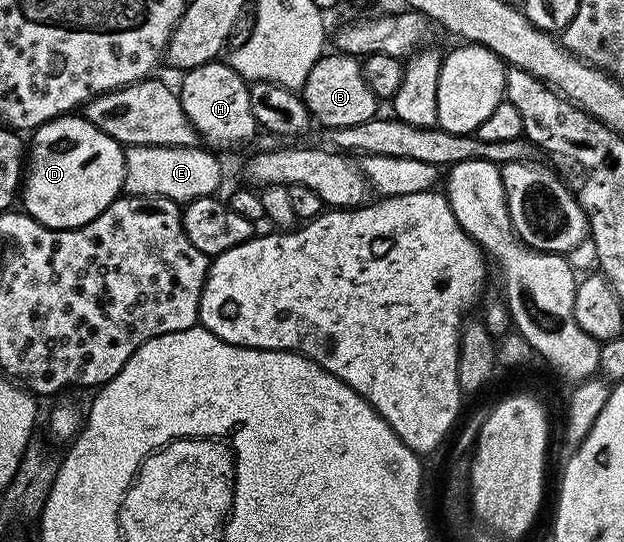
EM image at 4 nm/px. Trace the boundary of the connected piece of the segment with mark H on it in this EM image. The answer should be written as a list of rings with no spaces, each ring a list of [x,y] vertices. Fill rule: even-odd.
[[[211,61],[199,67],[192,67],[181,76],[180,98],[183,111],[198,132],[203,144],[214,149],[238,147],[241,143],[248,142],[250,138],[253,140],[259,126],[256,117],[252,117],[247,80],[243,79],[229,62],[218,62]]]

